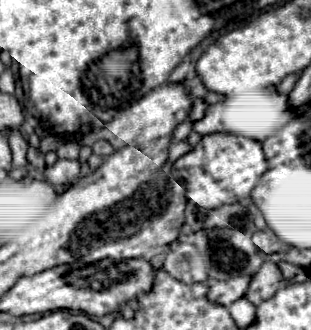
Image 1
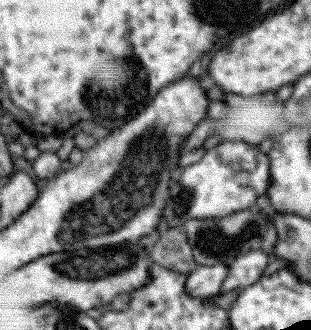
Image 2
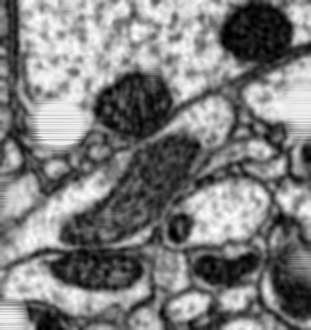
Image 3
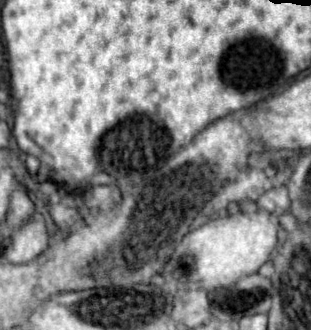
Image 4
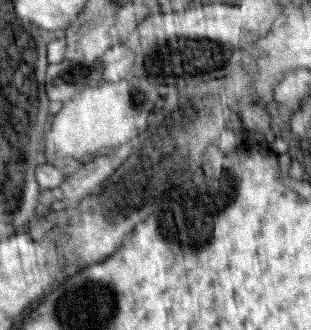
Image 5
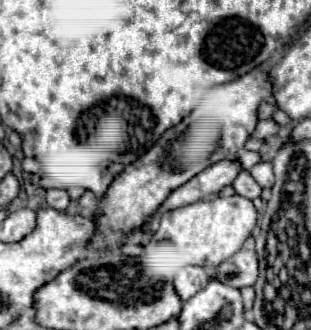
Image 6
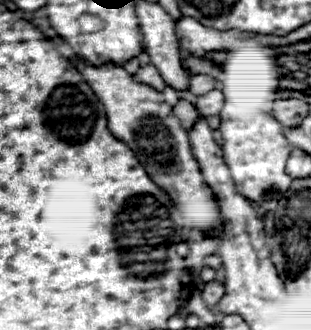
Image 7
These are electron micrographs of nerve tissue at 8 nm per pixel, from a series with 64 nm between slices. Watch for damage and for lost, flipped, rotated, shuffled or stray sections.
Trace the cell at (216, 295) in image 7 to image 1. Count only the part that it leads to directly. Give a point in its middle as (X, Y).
(64, 172)

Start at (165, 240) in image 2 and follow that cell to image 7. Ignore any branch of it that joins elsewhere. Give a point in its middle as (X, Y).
(300, 164)

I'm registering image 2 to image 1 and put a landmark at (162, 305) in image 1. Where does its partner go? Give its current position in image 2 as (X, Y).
(149, 292)

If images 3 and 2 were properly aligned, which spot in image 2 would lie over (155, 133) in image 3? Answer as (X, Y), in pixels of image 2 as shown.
(140, 119)

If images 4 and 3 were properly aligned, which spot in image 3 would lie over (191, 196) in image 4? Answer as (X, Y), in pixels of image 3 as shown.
(185, 163)

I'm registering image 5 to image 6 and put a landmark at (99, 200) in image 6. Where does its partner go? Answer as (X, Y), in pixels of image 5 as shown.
(208, 138)

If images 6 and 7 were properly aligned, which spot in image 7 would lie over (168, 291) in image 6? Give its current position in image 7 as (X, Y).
(308, 190)

